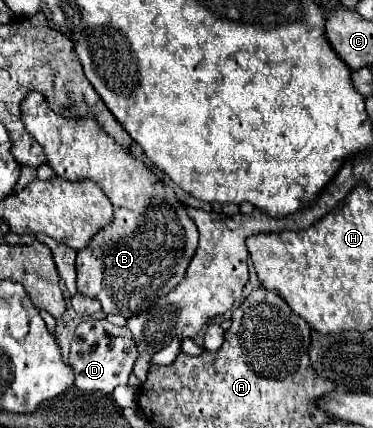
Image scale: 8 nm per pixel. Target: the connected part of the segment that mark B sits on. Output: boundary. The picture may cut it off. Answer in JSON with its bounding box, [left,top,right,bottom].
[22,93,198,319]

